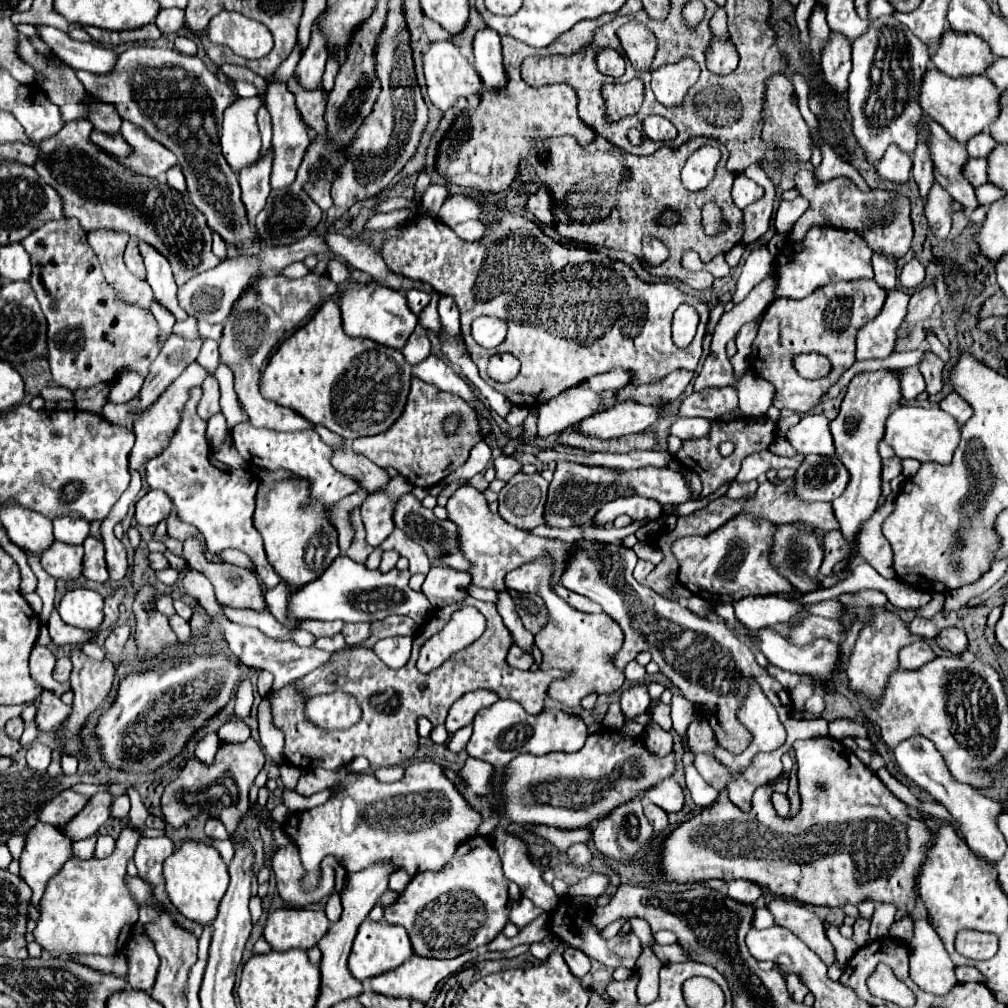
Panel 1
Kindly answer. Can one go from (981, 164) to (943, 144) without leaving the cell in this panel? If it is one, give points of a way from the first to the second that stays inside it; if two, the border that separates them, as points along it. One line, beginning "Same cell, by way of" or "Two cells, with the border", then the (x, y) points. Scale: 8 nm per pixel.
Two cells, with the border (970, 158), (967, 159), (962, 172), (963, 177), (975, 188)

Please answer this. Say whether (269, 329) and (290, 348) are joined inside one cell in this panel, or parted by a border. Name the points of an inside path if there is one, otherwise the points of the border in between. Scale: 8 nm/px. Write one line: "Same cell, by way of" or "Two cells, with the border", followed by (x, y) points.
Two cells, with the border (260, 374), (261, 369), (264, 368), (270, 356), (272, 356), (272, 352), (288, 336), (291, 336), (299, 327), (302, 327), (312, 315)

